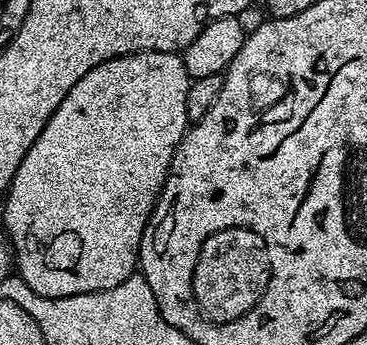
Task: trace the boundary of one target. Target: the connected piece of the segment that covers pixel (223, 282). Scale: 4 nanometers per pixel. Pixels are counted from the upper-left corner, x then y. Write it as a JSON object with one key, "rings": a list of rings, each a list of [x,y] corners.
{"rings":[[[222,229],[205,239],[191,276],[191,290],[209,321],[232,321],[260,301],[271,278],[267,244],[251,229]]]}

